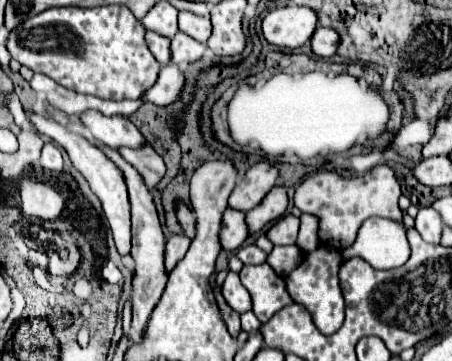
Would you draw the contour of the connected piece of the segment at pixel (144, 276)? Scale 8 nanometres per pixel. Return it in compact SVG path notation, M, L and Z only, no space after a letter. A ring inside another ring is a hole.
M106 150L106 156L118 164L126 178L128 194L130 194L130 206L132 206L132 258L136 262L134 268L134 278L132 278L132 334L140 336L146 328L146 322L152 314L152 308L160 300L164 286L168 282L168 272L164 272L164 246L166 238L158 220L156 206L152 202L152 192L146 188L142 182L140 174L116 152L116 150Z

